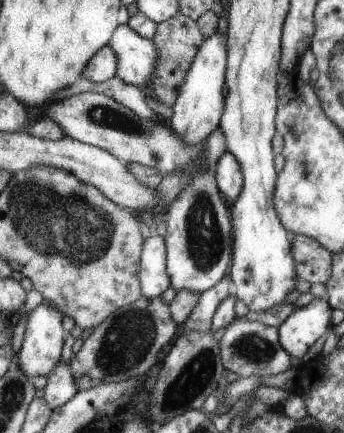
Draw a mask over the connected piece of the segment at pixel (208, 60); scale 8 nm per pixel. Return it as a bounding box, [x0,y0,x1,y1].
[168,31,227,146]

